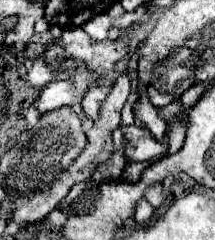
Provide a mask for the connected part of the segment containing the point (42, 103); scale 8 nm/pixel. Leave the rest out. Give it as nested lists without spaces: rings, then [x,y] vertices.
[[[87,67],[83,71],[77,73],[77,77],[73,79],[63,79],[63,81],[51,81],[49,85],[45,85],[35,101],[35,107],[41,113],[59,109],[59,107],[73,107],[81,103],[81,95],[85,95],[85,91],[89,87],[93,87],[93,83],[97,83],[97,73],[89,71]]]

